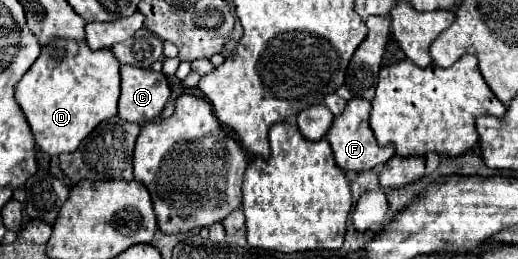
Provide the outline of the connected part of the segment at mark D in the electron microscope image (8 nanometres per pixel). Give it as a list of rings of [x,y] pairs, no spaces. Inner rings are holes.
[[[66,39],[48,45],[16,85],[16,101],[30,123],[36,147],[48,155],[74,153],[100,121],[118,113],[118,95],[120,63],[112,51],[92,51],[86,43]]]

